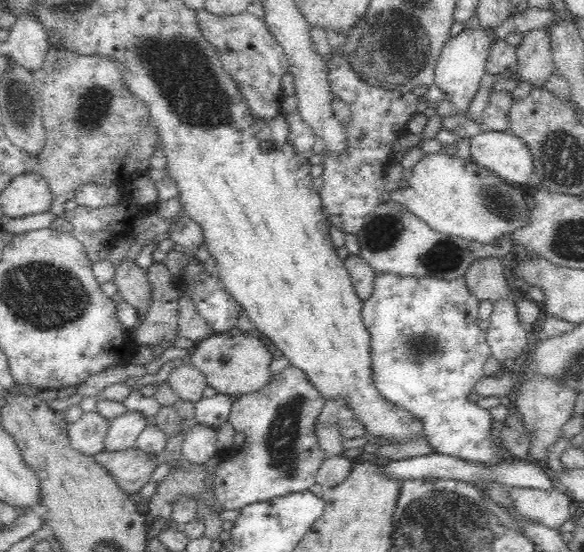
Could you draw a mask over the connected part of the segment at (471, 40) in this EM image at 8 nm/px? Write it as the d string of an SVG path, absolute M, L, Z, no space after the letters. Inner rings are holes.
M491 28L485 29L464 29L443 46L435 69L435 85L444 91L445 99L452 102L458 112L465 114L478 92L480 81L485 74L485 64L487 63L492 44L496 42L496 36Z

